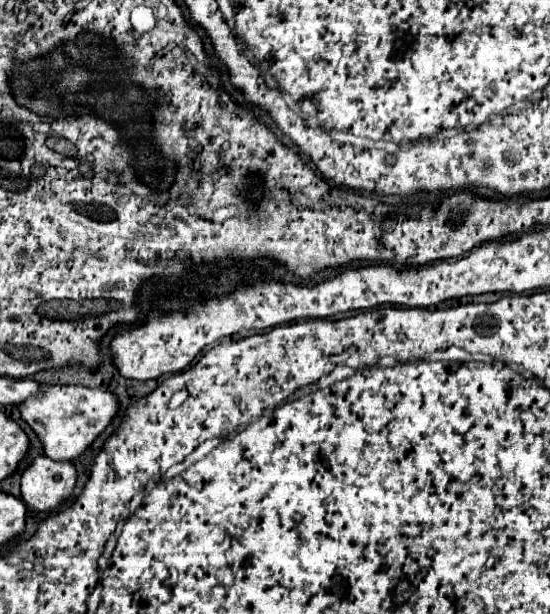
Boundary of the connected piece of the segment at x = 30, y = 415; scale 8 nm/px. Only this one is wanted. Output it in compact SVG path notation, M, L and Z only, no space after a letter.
M40 384L40 392L18 404L22 420L42 442L44 456L52 460L78 458L110 424L118 410L118 398L104 390L70 384Z

